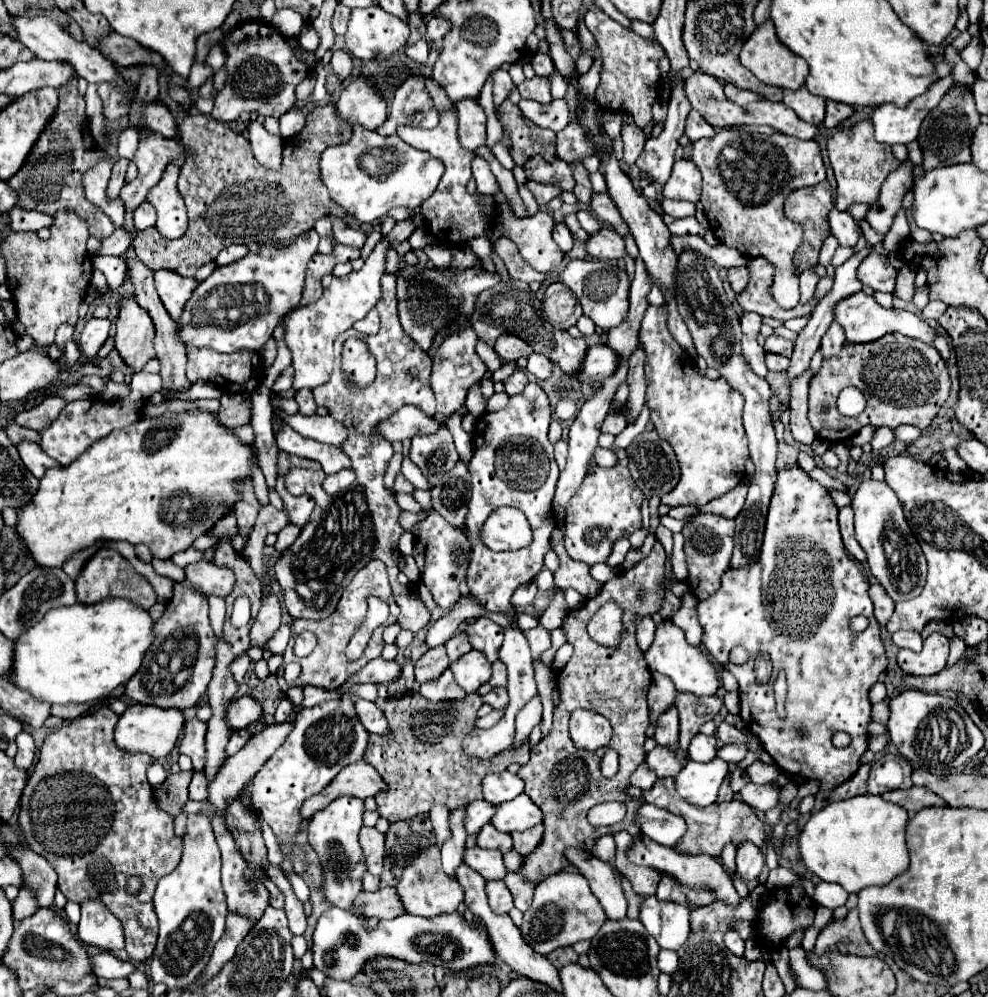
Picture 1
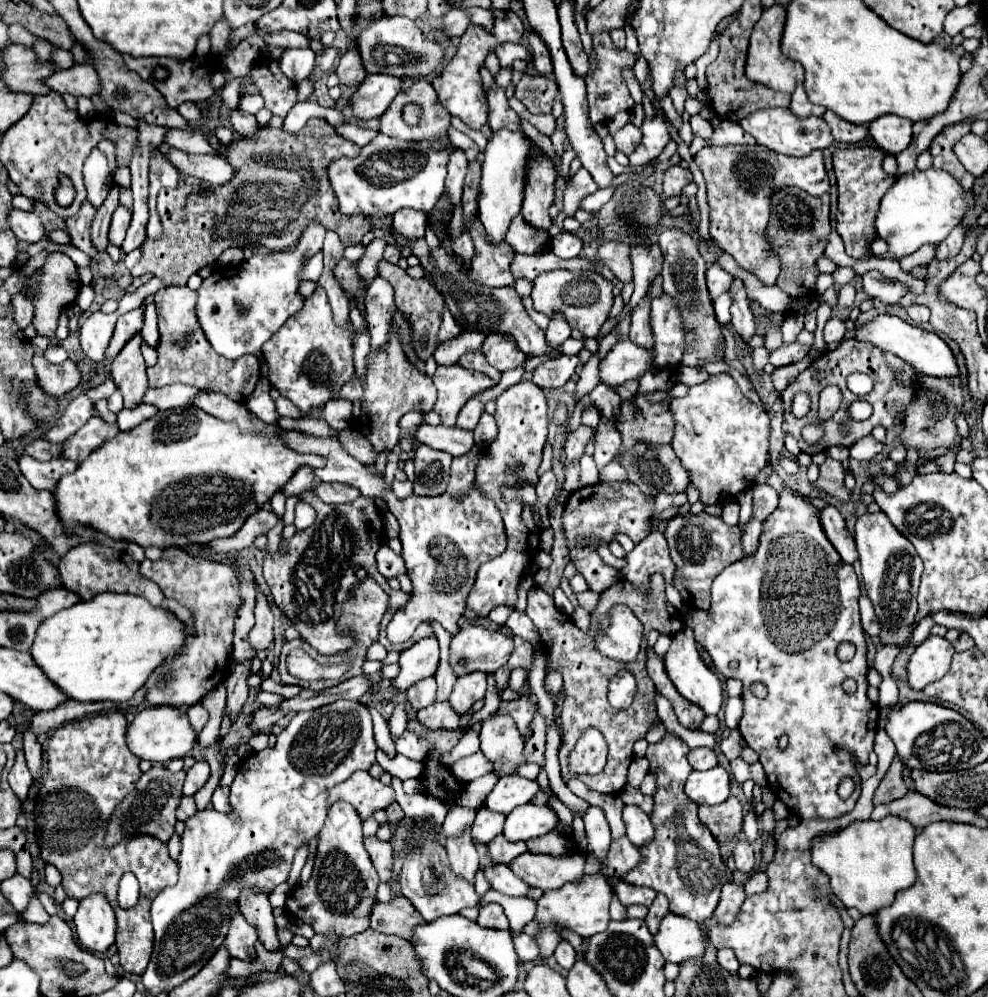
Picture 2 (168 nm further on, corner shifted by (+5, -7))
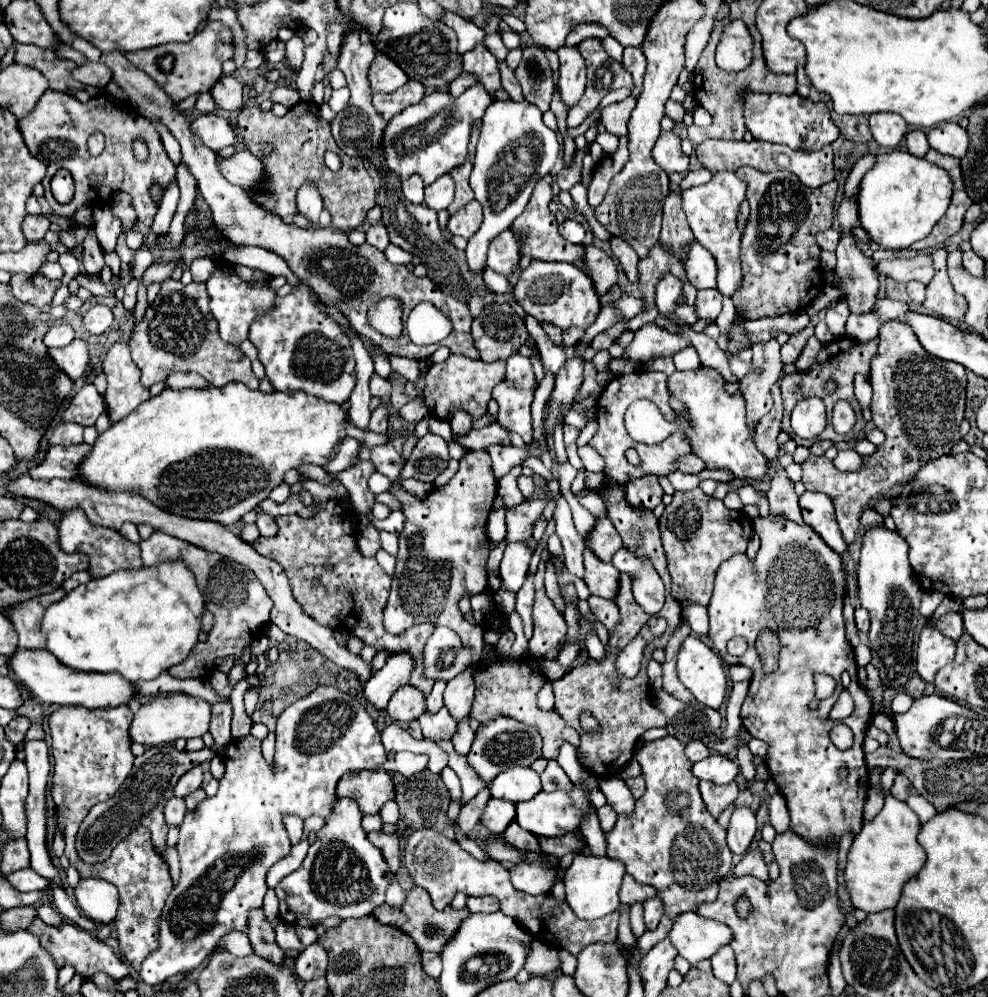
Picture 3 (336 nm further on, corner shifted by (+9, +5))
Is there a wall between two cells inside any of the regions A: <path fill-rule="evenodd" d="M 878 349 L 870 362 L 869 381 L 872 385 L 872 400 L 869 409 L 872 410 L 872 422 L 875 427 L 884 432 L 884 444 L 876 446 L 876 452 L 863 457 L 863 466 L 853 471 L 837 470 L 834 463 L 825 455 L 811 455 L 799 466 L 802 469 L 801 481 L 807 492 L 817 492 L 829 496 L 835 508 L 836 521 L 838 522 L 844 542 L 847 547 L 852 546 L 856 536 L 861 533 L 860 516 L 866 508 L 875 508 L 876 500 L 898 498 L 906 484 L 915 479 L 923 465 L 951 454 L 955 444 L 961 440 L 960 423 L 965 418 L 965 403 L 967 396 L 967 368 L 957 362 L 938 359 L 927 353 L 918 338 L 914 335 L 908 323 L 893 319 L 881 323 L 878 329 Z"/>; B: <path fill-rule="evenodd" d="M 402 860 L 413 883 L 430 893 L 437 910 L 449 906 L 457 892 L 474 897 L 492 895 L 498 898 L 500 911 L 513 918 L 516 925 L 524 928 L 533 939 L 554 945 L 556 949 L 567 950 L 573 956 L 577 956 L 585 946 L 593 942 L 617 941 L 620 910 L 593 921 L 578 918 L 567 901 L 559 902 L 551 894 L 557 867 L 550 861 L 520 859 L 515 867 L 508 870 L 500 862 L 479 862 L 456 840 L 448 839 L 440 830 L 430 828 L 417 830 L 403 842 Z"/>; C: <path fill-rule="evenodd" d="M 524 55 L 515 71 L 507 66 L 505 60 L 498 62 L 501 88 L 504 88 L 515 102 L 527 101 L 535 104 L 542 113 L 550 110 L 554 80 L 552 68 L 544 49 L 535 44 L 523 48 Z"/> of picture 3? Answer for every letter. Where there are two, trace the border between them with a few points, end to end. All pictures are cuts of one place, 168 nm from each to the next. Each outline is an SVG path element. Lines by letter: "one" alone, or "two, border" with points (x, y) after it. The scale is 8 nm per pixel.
A: one
B: two, border (509, 870), (511, 883), (519, 891), (530, 894), (550, 893)
C: two, border (515, 71), (515, 77), (525, 100)

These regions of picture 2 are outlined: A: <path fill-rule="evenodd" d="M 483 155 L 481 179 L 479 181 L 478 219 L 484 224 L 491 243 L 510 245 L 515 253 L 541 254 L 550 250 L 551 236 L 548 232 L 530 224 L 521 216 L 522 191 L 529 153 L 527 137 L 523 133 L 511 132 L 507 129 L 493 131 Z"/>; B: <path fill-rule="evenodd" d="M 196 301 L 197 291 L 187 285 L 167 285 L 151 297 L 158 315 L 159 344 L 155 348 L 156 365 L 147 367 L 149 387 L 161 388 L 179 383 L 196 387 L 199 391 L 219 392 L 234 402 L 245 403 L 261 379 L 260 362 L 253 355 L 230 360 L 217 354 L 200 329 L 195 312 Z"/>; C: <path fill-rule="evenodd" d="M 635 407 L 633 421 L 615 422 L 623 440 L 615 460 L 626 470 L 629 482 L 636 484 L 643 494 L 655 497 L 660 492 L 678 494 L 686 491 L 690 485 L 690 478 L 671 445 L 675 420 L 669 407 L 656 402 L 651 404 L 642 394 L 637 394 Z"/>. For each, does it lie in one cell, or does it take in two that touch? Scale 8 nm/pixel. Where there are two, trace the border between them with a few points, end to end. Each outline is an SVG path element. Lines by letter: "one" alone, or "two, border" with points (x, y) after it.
A: two, border (520, 213), (510, 221), (505, 231), (504, 242)
B: one
C: two, border (670, 444), (652, 445), (647, 442), (636, 442), (619, 454)

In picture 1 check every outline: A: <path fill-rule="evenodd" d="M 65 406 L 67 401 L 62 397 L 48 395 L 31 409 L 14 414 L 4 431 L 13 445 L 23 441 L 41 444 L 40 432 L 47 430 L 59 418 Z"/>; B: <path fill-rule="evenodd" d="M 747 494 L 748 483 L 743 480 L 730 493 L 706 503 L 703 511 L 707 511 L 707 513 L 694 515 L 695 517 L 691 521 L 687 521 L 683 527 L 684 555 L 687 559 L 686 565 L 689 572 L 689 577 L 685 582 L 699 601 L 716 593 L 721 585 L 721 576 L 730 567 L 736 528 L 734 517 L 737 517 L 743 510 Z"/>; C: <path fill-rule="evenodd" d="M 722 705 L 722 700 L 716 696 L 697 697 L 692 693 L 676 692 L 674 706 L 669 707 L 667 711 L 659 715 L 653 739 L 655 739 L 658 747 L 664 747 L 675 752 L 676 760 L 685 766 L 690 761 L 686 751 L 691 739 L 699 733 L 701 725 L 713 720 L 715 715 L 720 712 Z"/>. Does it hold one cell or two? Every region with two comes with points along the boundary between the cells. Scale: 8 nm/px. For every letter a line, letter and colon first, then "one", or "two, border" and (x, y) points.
A: two, border (11, 420), (25, 426), (39, 432)
B: two, border (707, 513), (719, 514), (733, 520)
C: two, border (673, 706), (677, 709), (679, 720), (679, 746), (685, 752)

